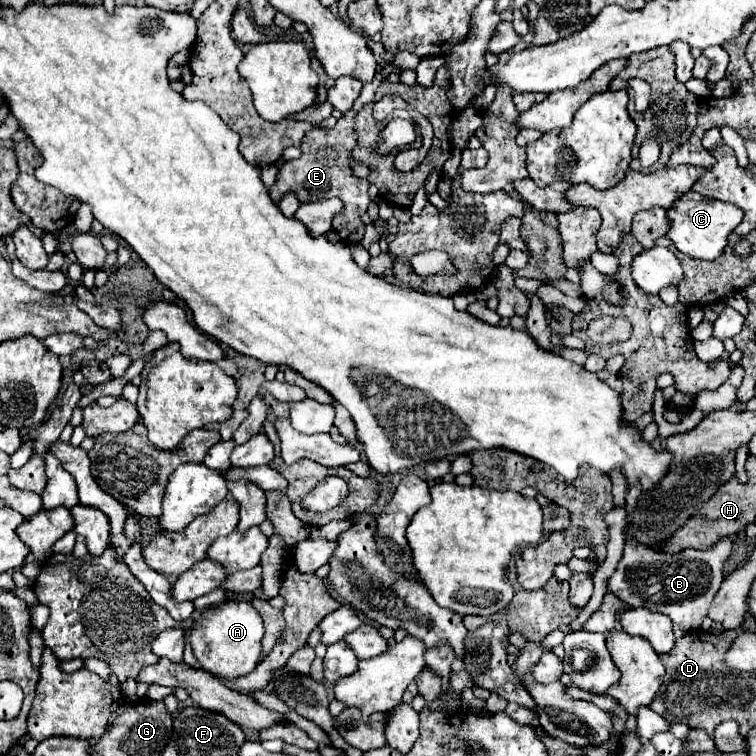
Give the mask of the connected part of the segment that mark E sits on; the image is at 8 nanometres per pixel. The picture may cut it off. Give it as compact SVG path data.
M372 82L364 84L362 94L356 98L354 108L352 108L352 126L346 120L338 120L334 128L322 130L322 128L312 128L308 134L304 134L300 150L302 156L294 162L284 162L284 166L280 168L280 174L276 176L276 184L270 188L270 196L274 198L274 202L280 200L280 194L284 192L298 192L298 198L302 202L316 202L316 200L328 200L328 198L340 198L344 202L344 210L340 214L336 214L332 226L334 232L340 234L342 242L346 244L356 244L362 240L364 236L364 224L360 220L360 214L366 212L368 208L368 182L360 180L352 174L350 170L350 154L356 148L356 134L354 134L354 114L368 102L374 102L374 92L378 86L374 86Z

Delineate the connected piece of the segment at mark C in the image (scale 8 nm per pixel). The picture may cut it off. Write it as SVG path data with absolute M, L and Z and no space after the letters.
M690 190L688 194L684 194L680 200L676 200L672 204L672 208L668 210L668 218L670 218L670 230L666 236L676 244L676 248L682 254L688 254L688 256L700 258L700 260L716 260L720 254L724 254L728 236L742 222L744 212L738 206L720 202L714 198L706 198L702 194L696 194L694 190Z

